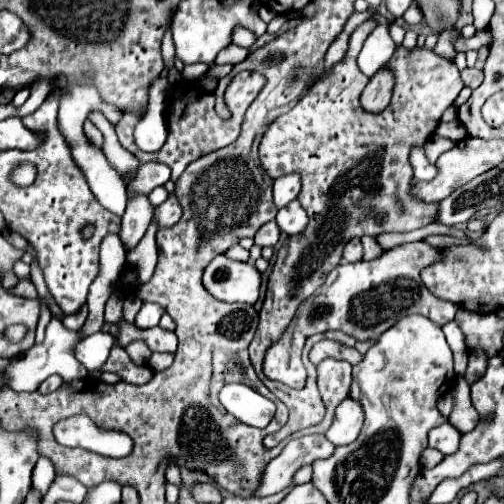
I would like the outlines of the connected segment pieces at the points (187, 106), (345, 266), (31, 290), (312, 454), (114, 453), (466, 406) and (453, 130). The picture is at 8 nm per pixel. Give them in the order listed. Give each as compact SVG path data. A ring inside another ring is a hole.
M182 79L178 87L172 91L172 99L166 107L166 123L168 123L168 137L160 151L144 153L144 159L163 159L163 163L171 168L171 180L176 182L187 166L202 155L222 149L230 145L238 133L240 125L234 121L222 121L214 111L214 95L210 91L198 91L196 83Z
M414 241L398 245L386 251L382 257L368 263L340 263L326 277L324 285L310 295L296 313L292 321L292 347L290 357L282 357L282 339L268 349L264 357L264 373L268 379L280 381L292 389L302 389L306 385L306 367L302 365L302 349L310 335L326 331L342 331L356 341L376 341L384 331L388 331L398 319L406 315L420 313L438 325L446 325L454 319L458 307L454 303L434 297L422 283L420 271L440 257L440 249L430 247L424 241Z
M20 281L18 287L12 289L12 293L18 295L18 297L26 297L26 299L36 299L38 297L36 295L36 287L30 281Z
M306 435L300 439L288 441L288 445L282 449L282 453L268 463L260 487L256 491L256 497L274 495L286 487L292 485L294 473L304 467L312 465L316 459L326 459L334 453L336 445L332 445L326 435Z
M88 415L62 419L54 425L54 437L64 447L80 447L108 457L126 457L132 451L132 439L126 433L100 429Z
M458 377L454 387L452 387L452 397L454 397L454 409L448 417L448 421L462 433L472 431L478 425L478 411L470 403L468 395L468 383L464 377Z
M452 121L452 123L438 123L438 127L436 127L434 133L440 135L440 137L446 137L446 139L452 139L452 141L460 141L460 139L466 139L466 137L468 137L464 125L458 123L458 121Z

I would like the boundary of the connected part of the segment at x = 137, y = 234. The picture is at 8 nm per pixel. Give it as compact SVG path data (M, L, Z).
M136 193L128 197L126 211L122 215L122 231L120 231L120 239L128 249L132 249L144 237L152 221L152 215L154 215L154 207L148 195Z

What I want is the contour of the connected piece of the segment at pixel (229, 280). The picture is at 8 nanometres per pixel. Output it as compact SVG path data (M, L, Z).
M218 255L204 271L204 287L220 301L240 301L254 305L260 297L262 275L252 263L242 263Z

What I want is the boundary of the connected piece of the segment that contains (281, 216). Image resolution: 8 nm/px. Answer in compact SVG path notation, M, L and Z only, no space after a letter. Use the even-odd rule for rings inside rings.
M294 199L292 203L288 203L286 207L282 207L276 215L276 223L282 229L282 233L286 235L296 235L300 231L304 231L306 223L308 223L308 215L304 211L304 207L300 205L298 199Z

